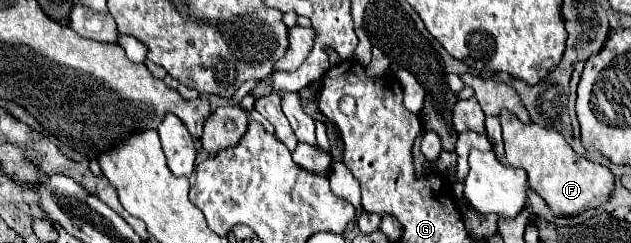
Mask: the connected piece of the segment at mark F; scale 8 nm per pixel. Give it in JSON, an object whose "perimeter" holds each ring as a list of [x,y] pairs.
{"perimeter":[[[503,111],[499,115],[503,127],[503,145],[505,145],[505,161],[511,167],[521,167],[527,171],[529,185],[535,189],[557,215],[579,215],[587,209],[597,209],[615,189],[613,173],[593,161],[585,161],[577,155],[565,137],[547,127],[539,127],[537,123],[521,123],[511,111]]]}

